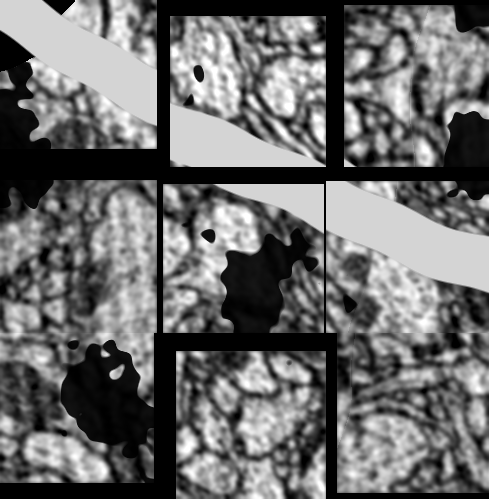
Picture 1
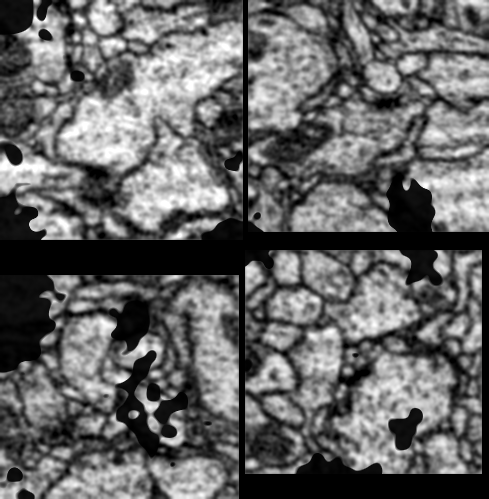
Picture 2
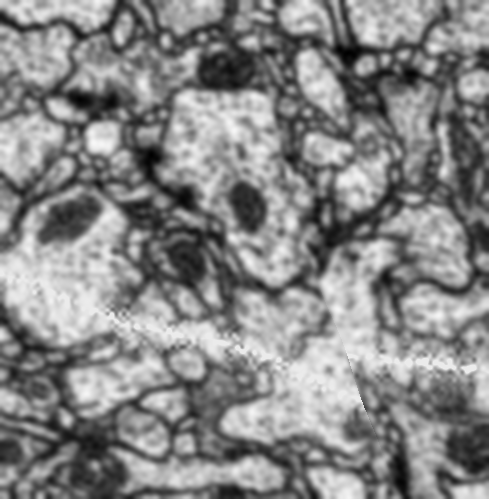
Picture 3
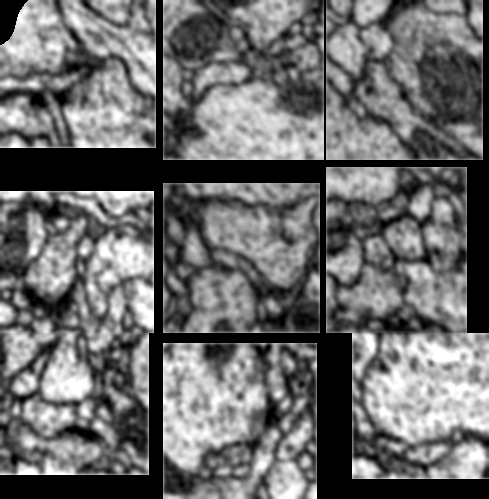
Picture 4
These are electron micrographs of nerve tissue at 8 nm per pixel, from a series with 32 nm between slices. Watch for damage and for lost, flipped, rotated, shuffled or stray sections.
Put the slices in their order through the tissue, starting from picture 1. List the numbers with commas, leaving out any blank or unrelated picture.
1, 2, 4, 3

